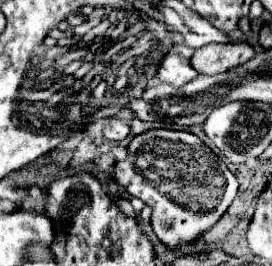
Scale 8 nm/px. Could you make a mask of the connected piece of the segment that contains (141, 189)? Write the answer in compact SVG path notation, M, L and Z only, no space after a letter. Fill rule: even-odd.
M149 129L141 135L135 135L127 147L127 157L123 161L117 161L113 167L113 181L117 185L123 185L129 191L129 195L145 201L153 209L153 231L161 239L161 243L171 249L185 243L193 243L201 233L211 229L233 203L239 189L237 177L195 133L173 129Z

